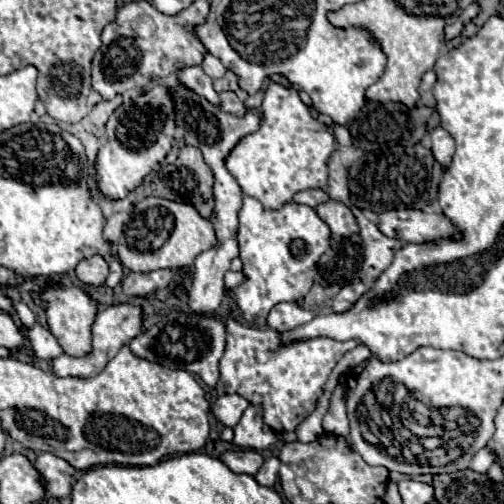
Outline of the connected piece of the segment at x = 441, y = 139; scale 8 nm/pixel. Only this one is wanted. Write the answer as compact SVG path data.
M441 127L433 129L429 135L431 135L431 141L433 141L433 147L431 147L433 157L435 157L437 163L441 163L441 169L447 171L447 167L449 167L449 163L451 163L451 157L453 157L453 153L455 153L455 141L453 141L453 137L449 137L449 133L447 133L445 129L441 129Z

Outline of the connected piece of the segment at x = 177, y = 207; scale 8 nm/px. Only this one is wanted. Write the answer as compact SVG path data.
M147 197L135 205L131 219L123 225L123 237L117 243L117 255L129 271L185 269L195 257L213 245L215 233L209 219L201 217L191 203L177 203L161 197Z

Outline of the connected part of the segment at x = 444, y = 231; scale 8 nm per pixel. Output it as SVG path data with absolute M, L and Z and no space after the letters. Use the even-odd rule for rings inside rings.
M415 209L385 211L377 225L387 237L409 243L429 243L439 239L459 239L459 229L443 213L425 213Z

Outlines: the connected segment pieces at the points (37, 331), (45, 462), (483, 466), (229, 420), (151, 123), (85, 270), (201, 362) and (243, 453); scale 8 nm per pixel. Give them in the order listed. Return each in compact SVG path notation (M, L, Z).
M39 323L33 329L27 329L27 337L31 339L33 349L35 349L35 353L37 353L39 359L55 359L55 357L59 357L63 353L61 345L51 335L51 331L45 329L45 327L41 327Z
M41 453L35 465L41 471L41 477L45 477L45 483L49 485L49 495L67 497L71 493L71 485L75 479L75 467L71 467L65 459L53 453Z
M483 447L481 451L475 453L475 457L471 461L471 469L475 469L475 471L487 471L495 463L495 459L497 459L497 455L493 453L493 449L491 447Z
M233 393L233 395L221 395L221 397L215 401L213 415L215 415L223 425L235 427L247 407L249 407L249 401L243 399L241 395L235 395L235 393Z
M165 83L149 85L145 95L131 95L107 123L107 141L95 159L95 183L107 199L123 199L137 189L143 179L171 151L175 135L173 99Z
M93 255L85 261L81 261L75 269L75 275L85 283L85 285L103 285L109 273L109 265L101 255Z
M189 309L171 311L171 317L155 323L129 343L131 351L151 363L161 363L167 369L185 369L199 375L205 385L215 387L219 379L219 359L225 351L225 323L215 315L199 315Z
M231 449L221 453L221 461L233 471L233 473L247 473L255 475L257 469L263 465L263 457L253 449Z

